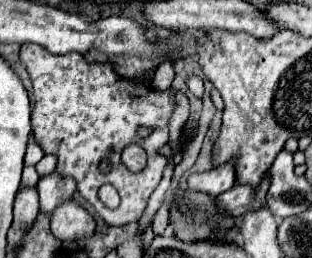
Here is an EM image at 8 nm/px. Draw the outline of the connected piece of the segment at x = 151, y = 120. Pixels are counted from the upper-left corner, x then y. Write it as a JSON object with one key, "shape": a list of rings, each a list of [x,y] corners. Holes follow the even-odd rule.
{"shape":[[[22,44],[20,62],[26,66],[32,80],[32,136],[44,154],[54,154],[58,158],[56,172],[76,180],[80,196],[94,206],[96,214],[104,218],[106,224],[124,226],[138,222],[152,190],[160,184],[164,166],[168,166],[168,156],[164,156],[160,148],[170,146],[168,122],[176,108],[174,90],[160,92],[152,84],[124,78],[110,62],[86,62],[78,52],[54,56],[36,44]],[[138,126],[150,126],[152,134],[148,138],[138,138]],[[128,144],[138,144],[148,154],[148,166],[138,174],[130,172],[120,160]],[[102,158],[110,158],[112,162],[108,174],[98,172]],[[104,184],[112,184],[120,194],[122,202],[116,210],[106,208],[98,198],[98,190]]]}

